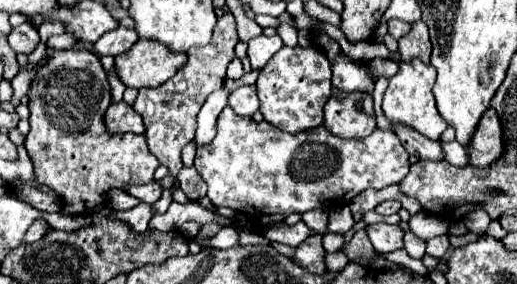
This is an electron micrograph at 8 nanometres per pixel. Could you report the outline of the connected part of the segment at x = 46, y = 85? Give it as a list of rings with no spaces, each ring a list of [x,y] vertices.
[[[87,49],[55,51],[31,81],[31,131],[25,137],[25,147],[35,165],[35,179],[57,191],[65,215],[91,215],[95,205],[105,203],[111,187],[121,189],[127,183],[151,183],[159,167],[143,135],[107,133],[103,115],[109,105],[111,89],[107,73],[99,57]]]

